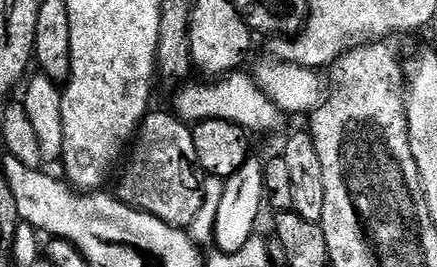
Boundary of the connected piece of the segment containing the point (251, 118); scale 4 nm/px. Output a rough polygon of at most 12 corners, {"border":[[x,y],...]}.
{"border":[[231,72],[186,84],[173,113],[187,124],[219,118],[274,130],[284,111],[257,81]]}

